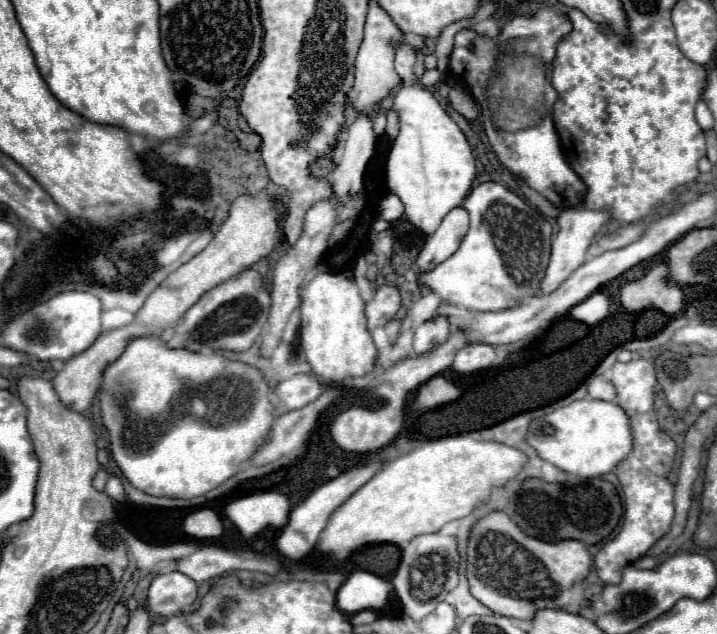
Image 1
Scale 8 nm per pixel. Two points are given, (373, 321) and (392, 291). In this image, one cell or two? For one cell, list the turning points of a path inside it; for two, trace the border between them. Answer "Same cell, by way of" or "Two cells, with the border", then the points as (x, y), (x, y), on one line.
Same cell, by way of (378, 299)

